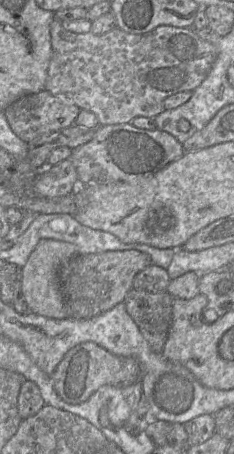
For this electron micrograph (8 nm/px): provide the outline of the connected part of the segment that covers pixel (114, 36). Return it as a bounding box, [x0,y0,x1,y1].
[45,18,218,126]

